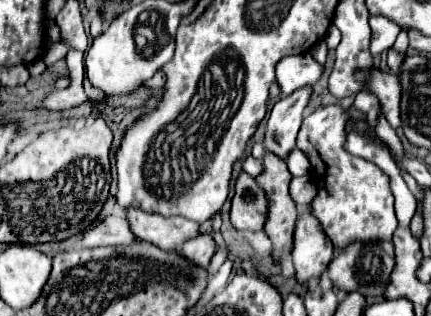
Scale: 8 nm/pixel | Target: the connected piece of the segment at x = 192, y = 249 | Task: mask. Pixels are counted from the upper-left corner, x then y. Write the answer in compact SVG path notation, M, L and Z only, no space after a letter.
M200 233L192 239L188 239L180 249L180 253L184 253L184 257L196 261L198 265L208 265L214 251L216 251L216 241L214 241L212 233Z

